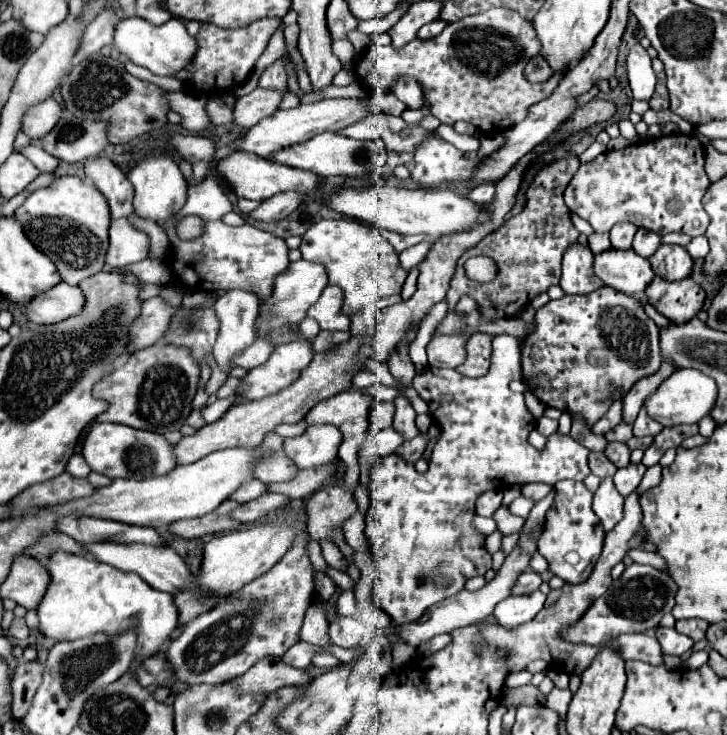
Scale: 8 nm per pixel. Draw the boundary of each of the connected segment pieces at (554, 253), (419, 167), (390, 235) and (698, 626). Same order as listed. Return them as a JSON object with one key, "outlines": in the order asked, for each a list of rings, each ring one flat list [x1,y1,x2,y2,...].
{"outlines":[[[567,156,553,162,549,168,543,168,527,190,527,206,521,214,511,216,497,232,485,236,473,250,461,256,461,262,467,262,471,256,489,256,497,266,497,276,491,282,471,282,465,276,463,264,457,264,457,272,451,278,451,288,447,292,447,316,437,324,435,334,461,334,463,332,463,314,455,312,455,306,463,294,469,294,477,300,479,314,483,320,495,318,513,318,521,316,525,308,533,302,535,296,547,292,551,286,559,284,561,258,563,250,577,242,579,232,571,222,567,204,563,202,563,190,579,170,581,162,577,156]],[[437,138,423,142,421,148,415,152,415,166,411,174,413,180,421,184,439,186,471,178,475,166,477,162,465,160,463,152,459,152,449,142]],[[381,230,381,234,387,238,387,242,397,250,397,254,401,254,405,248,419,244,423,238,421,236,403,236,403,234,395,234,395,232,387,232]],[[689,618,689,620,677,620,677,624,675,624,675,628,677,628,681,634,685,634,685,636,693,638,693,642,699,642,699,640,703,640,703,638,705,638,707,626,709,626,707,622,697,620,697,618]]]}

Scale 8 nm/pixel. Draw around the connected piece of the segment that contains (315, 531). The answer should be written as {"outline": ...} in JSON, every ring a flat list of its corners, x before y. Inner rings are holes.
{"outline":[[327,484,317,494,313,494,313,498,307,502,305,510,307,510,307,532,309,532,309,536,315,542,323,542,323,540,333,542,331,534,335,530,341,530,343,522,357,512,357,504,355,504,353,494,347,492,343,484]]}

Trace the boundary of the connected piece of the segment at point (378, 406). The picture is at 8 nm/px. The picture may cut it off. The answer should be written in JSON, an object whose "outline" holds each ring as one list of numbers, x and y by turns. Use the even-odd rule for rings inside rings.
{"outline":[[377,400,371,408,371,420,369,420,371,422,371,426,369,426,371,434,377,434,379,430,389,428,389,424,393,422,393,414,395,414,395,406,391,402]]}

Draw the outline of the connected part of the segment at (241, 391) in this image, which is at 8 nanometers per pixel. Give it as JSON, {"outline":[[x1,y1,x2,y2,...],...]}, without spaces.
{"outline":[[303,340,281,344,271,352,265,364,247,372,247,376,237,388,237,396,247,400,261,400,269,394,275,394,281,388,287,388,291,382,295,382,301,370,307,368,311,360,311,342]]}

